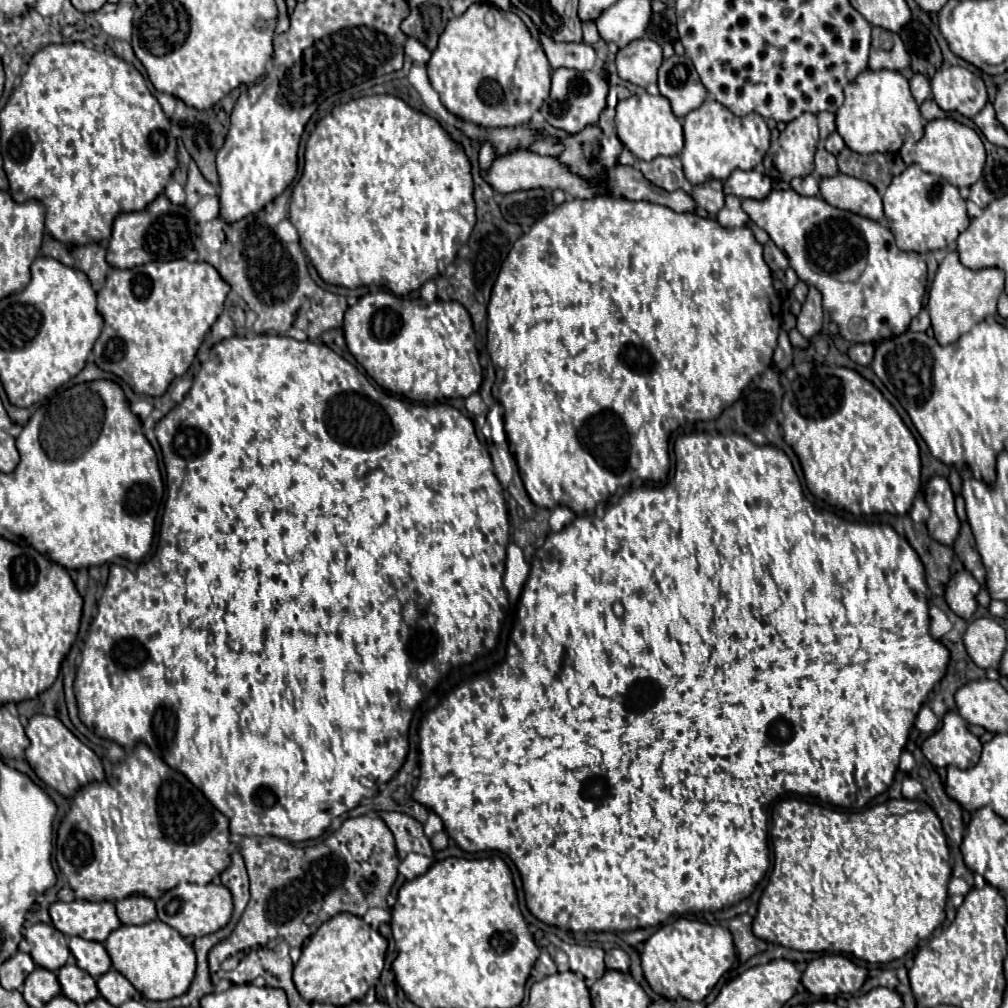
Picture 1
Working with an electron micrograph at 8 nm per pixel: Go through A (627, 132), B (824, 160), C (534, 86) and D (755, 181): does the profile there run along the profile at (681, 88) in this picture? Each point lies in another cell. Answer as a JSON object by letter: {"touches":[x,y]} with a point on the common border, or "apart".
{"A":{"touches":[669,104]},"B":"apart","C":"apart","D":"apart"}

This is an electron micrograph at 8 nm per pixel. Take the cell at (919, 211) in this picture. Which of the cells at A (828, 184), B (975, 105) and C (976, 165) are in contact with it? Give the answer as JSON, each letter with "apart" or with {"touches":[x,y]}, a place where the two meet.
{"A":{"touches":[882,207]},"B":"apart","C":{"touches":[934,174]}}

